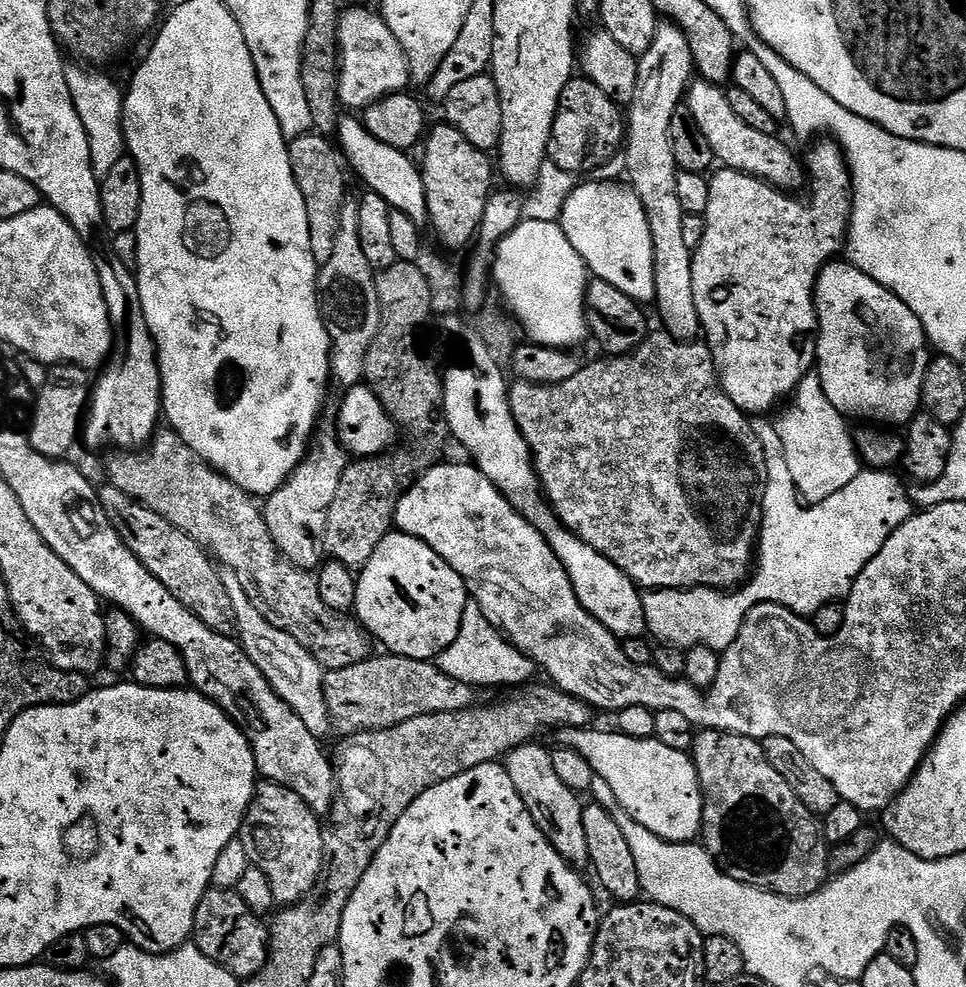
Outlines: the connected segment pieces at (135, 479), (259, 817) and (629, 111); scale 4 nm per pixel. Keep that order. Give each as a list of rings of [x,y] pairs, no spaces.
[[[164,427],[151,437],[147,445],[148,452],[120,450],[117,451],[117,456],[110,457],[107,483],[122,490],[122,494],[126,494],[144,508],[154,510],[154,514],[162,514],[162,518],[166,518],[170,526],[178,526],[178,530],[194,538],[194,542],[198,542],[205,552],[215,557],[227,571],[232,572],[234,578],[238,578],[242,590],[246,590],[246,596],[260,611],[262,618],[266,618],[266,622],[270,622],[275,628],[290,633],[320,663],[321,668],[342,670],[346,666],[354,666],[369,659],[370,637],[364,631],[363,624],[351,615],[335,612],[322,602],[317,577],[307,568],[294,566],[278,550],[274,538],[270,538],[270,530],[264,521],[261,505],[254,497],[234,482],[230,482],[230,478],[205,464],[203,458],[194,450],[190,450],[190,446],[171,427]]]
[[[273,780],[257,783],[256,793],[252,795],[248,812],[244,815],[244,824],[240,827],[238,838],[242,846],[246,846],[249,865],[262,870],[262,874],[270,878],[270,890],[274,890],[277,905],[298,904],[310,895],[324,867],[324,828],[321,817],[313,814],[310,806],[306,806],[306,802],[302,802],[294,790],[286,790],[286,786],[275,784]]]
[[[660,22],[650,50],[638,59],[636,92],[626,108],[626,147],[622,160],[624,156],[628,163],[627,179],[638,198],[642,198],[650,222],[650,238],[654,238],[654,309],[664,323],[661,324],[663,331],[669,332],[675,340],[696,340],[702,329],[698,306],[694,306],[693,249],[686,246],[686,237],[682,234],[684,211],[678,203],[678,169],[670,138],[674,110],[681,107],[694,80],[690,42],[686,42],[686,34],[677,24]]]

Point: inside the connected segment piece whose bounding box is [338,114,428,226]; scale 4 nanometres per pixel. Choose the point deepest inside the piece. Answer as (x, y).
(393, 174)

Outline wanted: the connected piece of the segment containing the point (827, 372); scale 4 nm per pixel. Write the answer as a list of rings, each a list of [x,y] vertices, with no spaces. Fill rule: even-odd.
[[[833,262],[820,269],[816,280],[816,363],[814,371],[820,376],[822,389],[834,406],[848,418],[857,416],[860,422],[875,422],[880,426],[907,425],[921,411],[920,395],[930,359],[928,336],[922,322],[886,286],[874,282],[850,262]]]

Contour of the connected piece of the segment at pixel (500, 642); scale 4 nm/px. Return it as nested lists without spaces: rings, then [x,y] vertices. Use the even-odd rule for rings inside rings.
[[[470,600],[463,611],[462,626],[458,638],[434,663],[444,674],[455,681],[466,682],[475,688],[482,686],[500,686],[502,684],[516,688],[529,683],[535,676],[536,665],[524,652],[513,647],[510,640],[482,614],[481,607]]]

